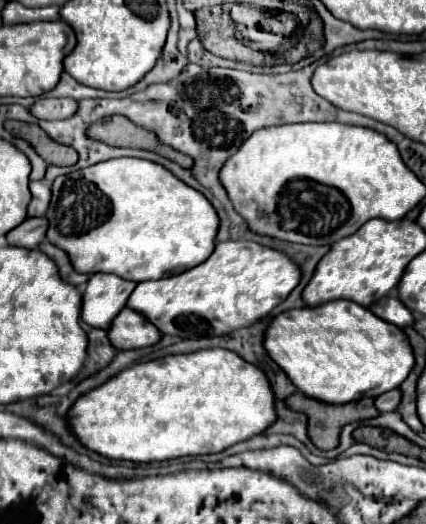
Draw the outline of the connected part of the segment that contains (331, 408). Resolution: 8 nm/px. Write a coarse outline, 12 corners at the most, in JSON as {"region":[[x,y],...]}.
{"region":[[302,393],[286,405],[308,417],[322,451],[338,445],[346,423],[378,415],[372,399],[326,405]]}

